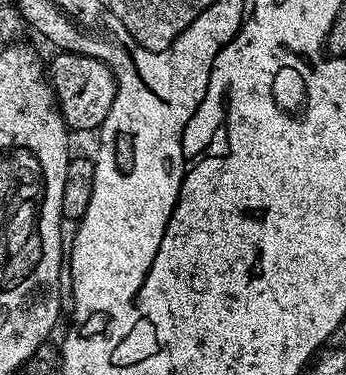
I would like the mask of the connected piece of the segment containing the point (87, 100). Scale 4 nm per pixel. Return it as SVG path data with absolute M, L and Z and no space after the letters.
M74 51L55 53L51 59L51 67L49 63L49 82L52 91L55 92L59 112L63 115L64 121L67 122L68 128L72 132L98 132L105 121L105 117L109 117L109 109L113 109L113 101L115 100L115 75L109 69L109 65L105 65L101 60L88 55L77 55Z

